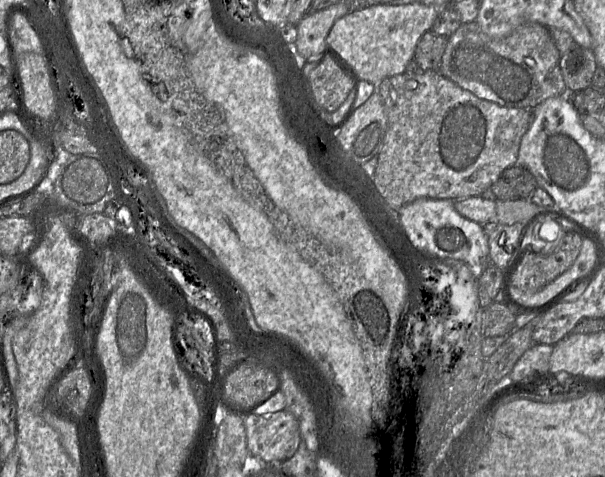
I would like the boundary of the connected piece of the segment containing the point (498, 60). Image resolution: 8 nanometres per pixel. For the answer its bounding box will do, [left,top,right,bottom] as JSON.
[438,21,568,110]

